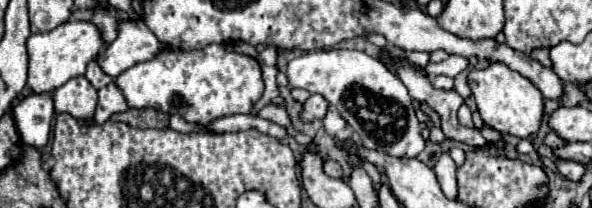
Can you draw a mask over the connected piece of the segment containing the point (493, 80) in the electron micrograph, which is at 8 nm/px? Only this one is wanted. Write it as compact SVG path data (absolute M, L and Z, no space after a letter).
M492 63L486 69L472 69L468 73L468 85L472 95L476 97L478 111L484 123L500 133L508 133L514 137L528 137L538 131L540 119L544 113L542 93L520 73L508 69L504 63Z

